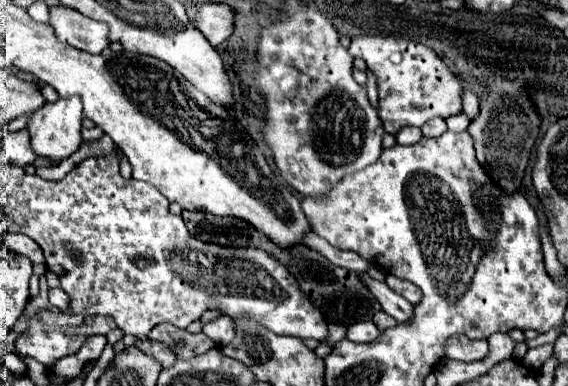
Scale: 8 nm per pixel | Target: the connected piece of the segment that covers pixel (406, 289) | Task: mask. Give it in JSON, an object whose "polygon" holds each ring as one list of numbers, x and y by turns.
{"polygon":[[388,275,386,277,386,285,392,287,392,291,396,291,398,295,402,295,404,299,408,299,412,305,416,305,422,299,422,291,416,285,412,285,410,281,400,281,398,277]]}

